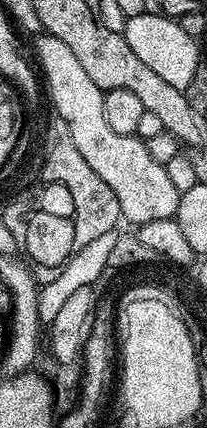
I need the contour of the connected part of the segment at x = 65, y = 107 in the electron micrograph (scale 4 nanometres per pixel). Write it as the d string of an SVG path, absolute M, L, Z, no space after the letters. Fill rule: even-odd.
M42 33L40 37L35 62L43 75L44 89L49 89L49 98L57 109L56 117L67 124L71 140L75 140L75 148L79 148L83 160L91 164L95 176L99 176L99 180L103 180L103 184L107 184L107 188L115 192L122 219L126 223L129 221L133 222L132 224L140 224L174 217L181 194L175 184L171 184L165 166L159 164L159 160L155 160L151 152L147 152L141 138L114 132L109 127L107 116L103 116L105 95L87 77L87 71L79 65L79 60L72 54L71 48L67 48L63 40L50 34Z

